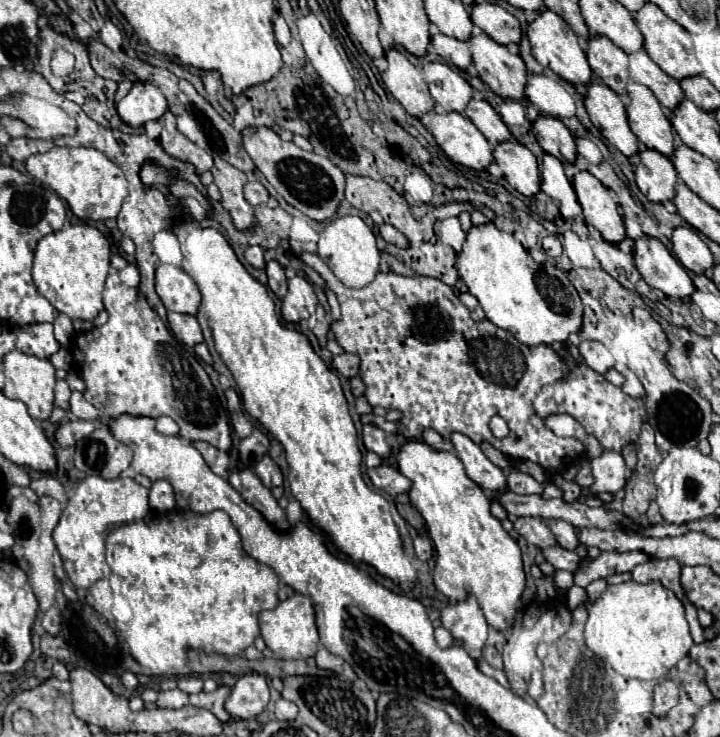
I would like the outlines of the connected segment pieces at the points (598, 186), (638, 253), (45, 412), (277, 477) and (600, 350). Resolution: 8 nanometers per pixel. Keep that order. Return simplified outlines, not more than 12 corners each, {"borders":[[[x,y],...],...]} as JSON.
{"borders":[[[578,171],[572,185],[594,225],[610,243],[626,233],[618,203],[588,171]],[[656,237],[634,241],[634,265],[652,289],[686,299],[686,269]],[[10,351],[4,395],[48,419],[56,369],[50,359]],[[264,455],[256,475],[268,489],[282,485],[280,467]],[[582,341],[578,351],[596,373],[614,367],[600,341]]]}

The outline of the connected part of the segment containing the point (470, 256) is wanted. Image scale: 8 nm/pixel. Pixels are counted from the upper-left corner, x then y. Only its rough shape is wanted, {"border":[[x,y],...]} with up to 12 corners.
{"border":[[494,223],[472,227],[460,279],[526,345],[566,343],[578,291]]}

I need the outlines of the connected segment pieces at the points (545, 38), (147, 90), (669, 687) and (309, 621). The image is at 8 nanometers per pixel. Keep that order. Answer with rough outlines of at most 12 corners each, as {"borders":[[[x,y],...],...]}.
{"borders":[[[550,9],[528,23],[532,55],[568,83],[592,79],[576,33]],[[134,83],[118,103],[130,127],[160,119],[168,101],[152,83]],[[672,679],[654,687],[654,715],[664,717],[678,705]],[[292,595],[262,611],[266,647],[280,659],[318,649],[312,601]]]}

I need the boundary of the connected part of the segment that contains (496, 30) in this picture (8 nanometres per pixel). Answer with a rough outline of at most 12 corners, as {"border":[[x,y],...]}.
{"border":[[474,3],[470,19],[500,45],[518,43],[518,19],[496,3]]}

